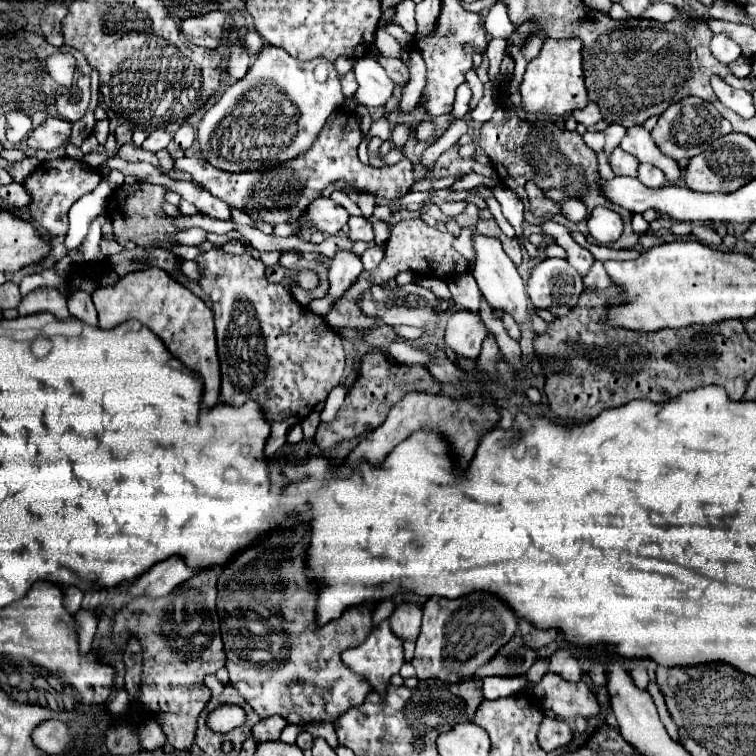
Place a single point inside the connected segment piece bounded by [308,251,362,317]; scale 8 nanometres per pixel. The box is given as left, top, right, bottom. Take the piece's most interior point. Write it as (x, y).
(345, 268)

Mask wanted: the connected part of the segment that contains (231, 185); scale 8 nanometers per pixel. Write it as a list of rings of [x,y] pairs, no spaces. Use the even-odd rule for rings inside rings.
[[[344,107],[336,109],[332,117],[328,117],[328,125],[324,125],[320,137],[316,139],[316,145],[308,149],[306,155],[298,157],[296,161],[288,161],[288,165],[278,165],[278,169],[264,169],[264,171],[252,171],[252,173],[224,173],[202,157],[182,157],[174,161],[174,169],[188,171],[192,179],[208,189],[214,197],[222,199],[230,207],[244,209],[254,219],[266,221],[270,225],[286,223],[288,217],[298,217],[316,197],[320,197],[320,189],[326,189],[330,183],[342,179],[350,181],[356,187],[386,197],[402,197],[414,183],[414,165],[410,159],[404,159],[396,165],[386,165],[382,169],[370,167],[360,163],[358,159],[358,145],[362,141],[362,131],[358,127],[356,115],[348,113]]]

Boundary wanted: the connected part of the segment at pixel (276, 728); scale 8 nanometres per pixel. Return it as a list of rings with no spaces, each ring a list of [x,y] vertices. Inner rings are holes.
[[[272,715],[268,719],[262,719],[258,721],[252,729],[250,729],[250,737],[258,743],[264,743],[264,741],[276,741],[280,737],[280,731],[286,727],[286,721],[278,715]]]

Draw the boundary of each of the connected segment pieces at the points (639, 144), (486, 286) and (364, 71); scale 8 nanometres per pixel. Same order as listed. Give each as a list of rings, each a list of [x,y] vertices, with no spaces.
[[[630,127],[620,143],[620,149],[634,155],[642,163],[650,163],[650,165],[662,169],[670,183],[674,183],[680,177],[678,163],[672,161],[670,157],[664,157],[660,153],[660,149],[656,149],[656,145],[650,137],[650,131],[646,131],[644,127]]]
[[[476,235],[474,239],[474,247],[476,247],[476,259],[474,259],[474,267],[472,267],[472,275],[484,295],[484,299],[492,305],[492,309],[500,309],[504,313],[510,313],[514,317],[516,323],[524,325],[530,321],[530,307],[528,307],[528,293],[526,293],[526,285],[522,281],[522,277],[516,271],[516,265],[510,261],[510,257],[504,253],[502,245],[498,239],[492,237],[484,237],[484,235]]]
[[[366,57],[358,59],[354,61],[354,73],[356,73],[358,89],[352,97],[344,99],[344,107],[348,111],[354,111],[358,105],[382,107],[392,97],[394,83],[378,61]]]

